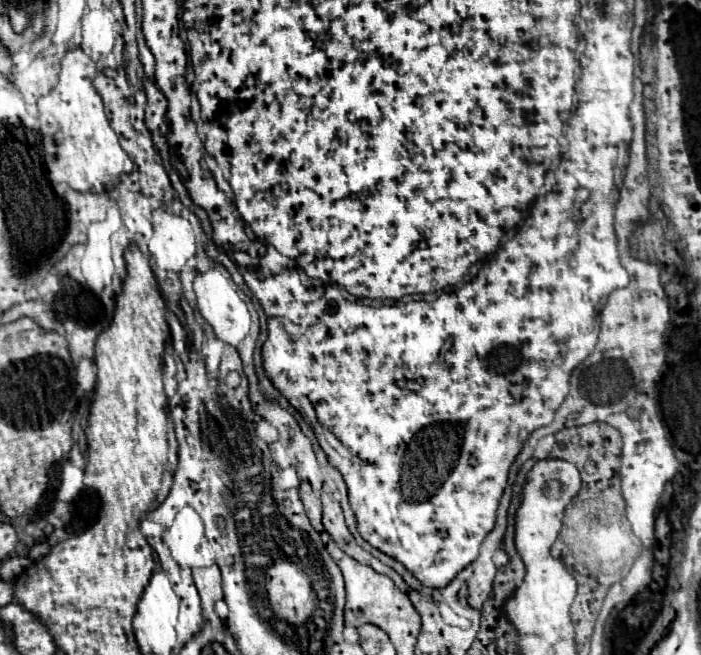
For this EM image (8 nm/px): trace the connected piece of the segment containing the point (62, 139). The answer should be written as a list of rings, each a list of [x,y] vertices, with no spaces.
[[[81,48],[65,54],[61,62],[61,74],[57,86],[43,98],[39,98],[41,136],[45,150],[45,164],[51,182],[65,182],[77,192],[103,194],[111,192],[121,176],[131,174],[133,162],[119,146],[119,140],[109,126],[103,112],[103,100],[93,88],[97,68]]]

